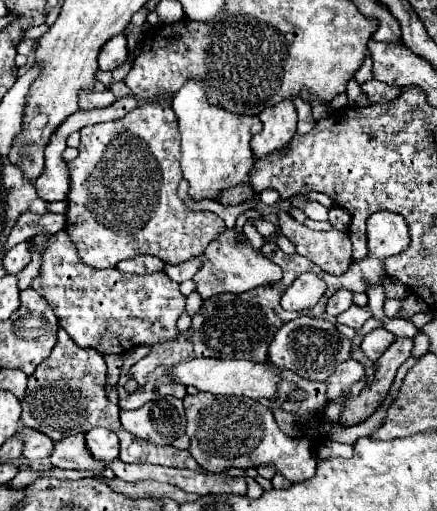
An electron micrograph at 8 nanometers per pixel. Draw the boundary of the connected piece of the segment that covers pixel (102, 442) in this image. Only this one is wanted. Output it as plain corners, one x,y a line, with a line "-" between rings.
91,429
87,435
85,435
85,445
87,449
91,451
91,455
97,459
97,461
103,461
105,463
105,471
103,476
108,479
115,478
113,471
109,469
111,461
115,461
119,457
119,439
115,437
113,431
107,431
107,429

